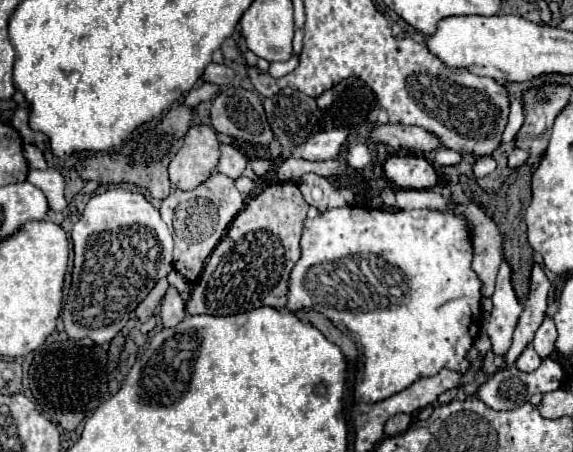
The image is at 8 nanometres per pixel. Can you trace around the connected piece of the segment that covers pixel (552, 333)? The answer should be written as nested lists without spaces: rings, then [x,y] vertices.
[[[547,315],[545,321],[541,323],[541,327],[537,329],[535,339],[533,339],[531,345],[535,347],[535,351],[539,353],[539,357],[545,359],[545,357],[551,357],[553,355],[555,341],[557,341],[557,327],[555,327],[553,319]]]

